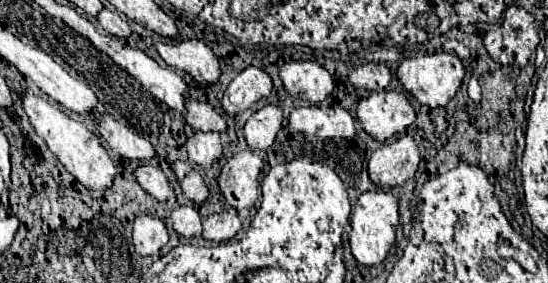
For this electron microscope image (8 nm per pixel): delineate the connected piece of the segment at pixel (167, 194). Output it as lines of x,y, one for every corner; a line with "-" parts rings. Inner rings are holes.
142,164
134,170
134,178
136,182
148,192
152,194
156,200
168,200
174,196
174,190
168,182
168,178
164,176
164,172
156,166
150,166
150,164

